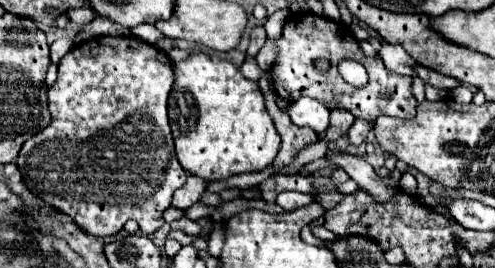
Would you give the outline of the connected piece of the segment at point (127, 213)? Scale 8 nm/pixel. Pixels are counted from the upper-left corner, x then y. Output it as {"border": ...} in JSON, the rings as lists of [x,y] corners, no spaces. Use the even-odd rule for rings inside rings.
{"border":[[[126,36],[126,38],[94,38],[94,40],[86,40],[82,44],[76,44],[58,64],[58,80],[54,82],[54,86],[48,90],[48,108],[50,108],[50,126],[46,126],[42,132],[38,132],[36,136],[28,138],[16,158],[16,166],[22,174],[22,180],[26,184],[26,188],[38,196],[40,200],[44,200],[48,206],[68,214],[84,232],[92,234],[92,236],[112,236],[116,232],[122,230],[122,226],[126,224],[126,220],[136,220],[140,230],[144,230],[146,234],[156,232],[164,220],[162,220],[162,212],[170,206],[172,194],[174,190],[178,190],[184,182],[186,182],[186,170],[180,166],[180,162],[176,160],[174,154],[174,142],[172,142],[172,134],[170,134],[170,124],[168,124],[168,112],[166,112],[166,104],[168,104],[168,94],[170,88],[174,84],[174,72],[172,72],[172,64],[170,58],[160,52],[154,44],[142,42],[134,36]]]}

